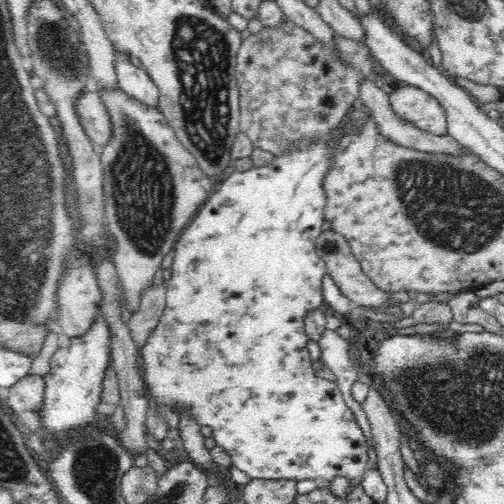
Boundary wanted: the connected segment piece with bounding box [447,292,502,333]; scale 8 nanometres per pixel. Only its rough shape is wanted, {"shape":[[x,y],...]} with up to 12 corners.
{"shape":[[474,292],[447,304],[452,320],[502,333],[502,325],[478,306]]}

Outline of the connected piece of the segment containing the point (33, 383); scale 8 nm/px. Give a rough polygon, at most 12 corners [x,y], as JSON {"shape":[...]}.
{"shape":[[28,374],[8,388],[12,414],[34,410],[43,401],[45,380]]}

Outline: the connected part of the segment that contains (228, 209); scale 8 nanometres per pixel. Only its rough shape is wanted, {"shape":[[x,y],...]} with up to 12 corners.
{"shape":[[338,126],[215,185],[141,350],[250,479],[358,481],[305,314]]}

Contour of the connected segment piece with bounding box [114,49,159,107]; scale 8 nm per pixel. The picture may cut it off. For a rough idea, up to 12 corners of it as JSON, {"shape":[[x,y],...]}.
{"shape":[[114,49],[119,88],[156,107],[158,88],[130,52]]}

